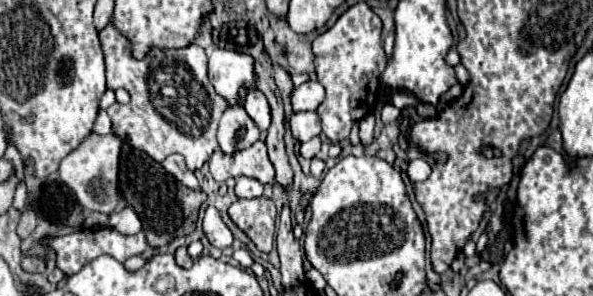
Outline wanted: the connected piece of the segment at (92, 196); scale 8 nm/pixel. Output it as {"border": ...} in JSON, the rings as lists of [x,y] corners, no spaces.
{"border":[[[89,134],[73,152],[69,152],[61,164],[59,164],[59,178],[63,184],[67,184],[79,204],[89,210],[89,212],[103,212],[111,214],[119,202],[121,202],[121,192],[119,192],[119,154],[121,154],[121,140],[113,134],[107,136],[97,136]]]}

